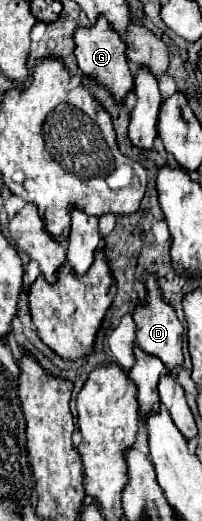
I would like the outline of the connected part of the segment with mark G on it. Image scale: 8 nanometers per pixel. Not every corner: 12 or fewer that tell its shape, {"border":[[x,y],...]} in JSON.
{"border":[[99,18],[77,28],[75,58],[117,104],[133,90],[125,44]]}

